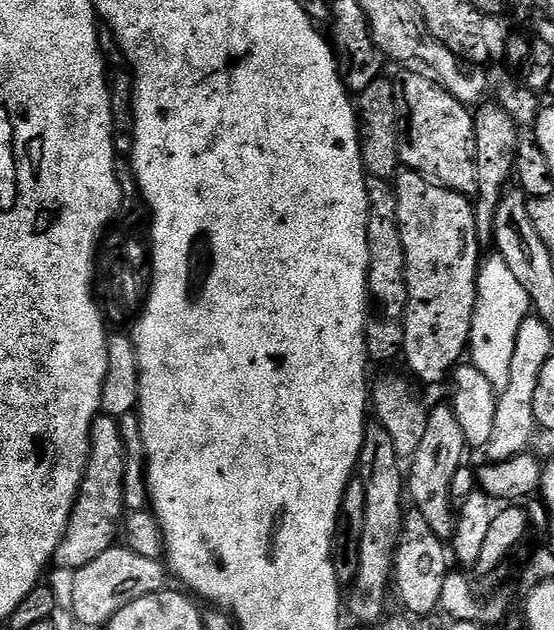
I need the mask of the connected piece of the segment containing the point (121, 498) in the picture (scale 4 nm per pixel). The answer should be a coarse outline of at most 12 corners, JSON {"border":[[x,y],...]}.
{"border":[[98,416],[53,562],[74,571],[118,541],[126,514],[121,423]]}

